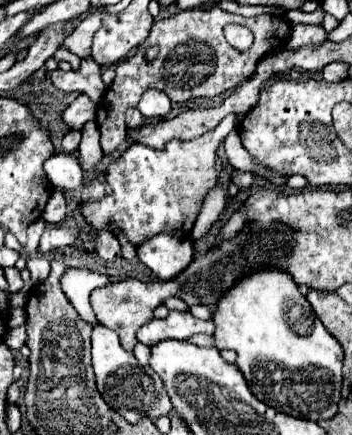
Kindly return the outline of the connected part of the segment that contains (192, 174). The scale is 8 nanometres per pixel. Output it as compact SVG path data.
M229 114L217 128L189 142L169 142L163 150L129 146L121 158L111 162L107 168L107 184L111 186L111 194L99 202L81 204L83 216L95 230L105 228L109 220L115 222L135 246L159 232L185 238L193 228L201 198L217 182L217 148L235 128L237 114Z

